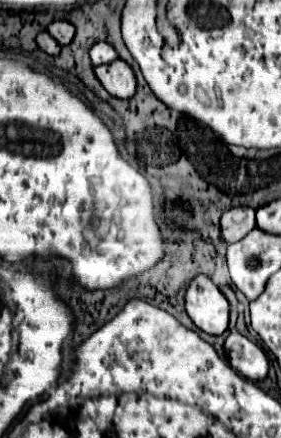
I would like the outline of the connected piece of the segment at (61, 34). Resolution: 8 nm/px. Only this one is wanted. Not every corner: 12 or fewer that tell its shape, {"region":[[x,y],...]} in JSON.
{"region":[[53,21],[47,31],[61,45],[75,37],[75,27],[69,21]]}

